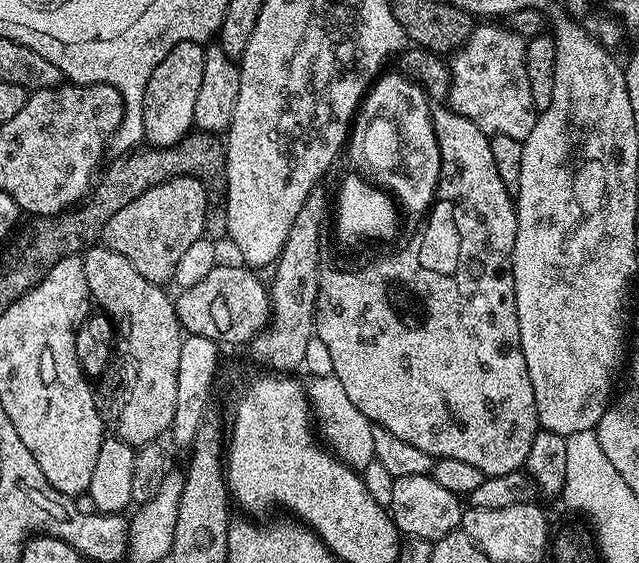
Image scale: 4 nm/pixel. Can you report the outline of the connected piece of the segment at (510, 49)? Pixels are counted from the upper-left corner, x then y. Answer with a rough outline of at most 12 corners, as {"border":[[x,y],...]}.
{"border":[[473,27],[447,107],[524,141],[538,115],[523,36]]}

